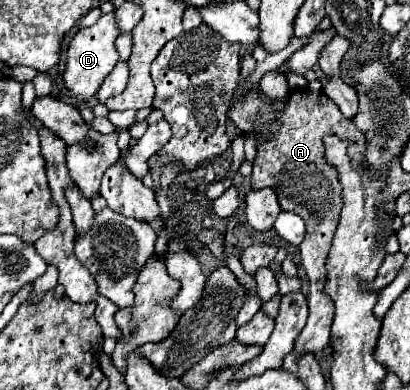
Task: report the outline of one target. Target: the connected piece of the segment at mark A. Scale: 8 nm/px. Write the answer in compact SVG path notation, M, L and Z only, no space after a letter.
M294 90L290 94L288 108L280 114L280 132L268 142L258 144L258 154L254 160L252 172L252 188L270 186L278 194L278 202L282 210L292 210L300 214L306 222L306 238L300 244L302 266L310 278L310 316L308 324L296 338L294 348L298 352L320 352L330 342L330 324L332 324L332 300L324 296L324 266L328 248L332 242L332 230L336 230L336 216L340 216L340 182L336 180L336 170L324 160L324 146L322 136L332 132L340 134L350 140L348 156L352 158L354 168L360 168L364 160L364 134L354 128L352 120L344 118L340 108L324 94L324 92L310 92L310 90Z

